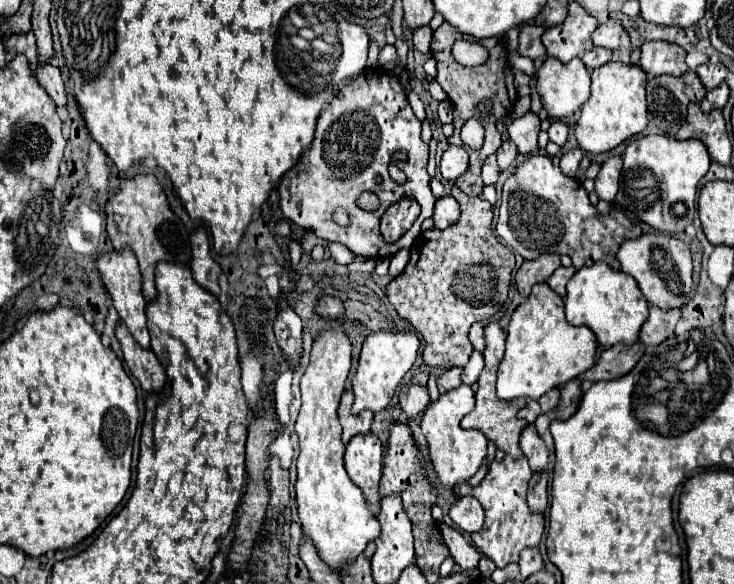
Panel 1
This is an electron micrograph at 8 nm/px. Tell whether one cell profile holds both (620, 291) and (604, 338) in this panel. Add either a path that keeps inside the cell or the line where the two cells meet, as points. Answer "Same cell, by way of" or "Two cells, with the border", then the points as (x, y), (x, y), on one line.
Same cell, by way of (603, 337)

